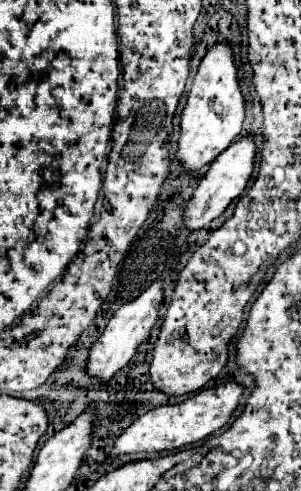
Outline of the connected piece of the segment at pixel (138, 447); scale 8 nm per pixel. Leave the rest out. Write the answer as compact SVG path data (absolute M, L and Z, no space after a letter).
M229 381L229 383L221 383L209 389L201 389L199 393L195 393L193 397L175 403L175 405L161 405L157 409L151 409L149 413L141 415L139 419L135 419L115 441L115 447L111 451L111 455L123 455L123 453L141 453L141 451L171 451L171 449L179 449L183 445L189 443L197 443L209 435L213 435L215 431L219 431L223 425L229 423L231 415L235 413L235 409L239 407L239 401L245 393L243 383L237 381Z

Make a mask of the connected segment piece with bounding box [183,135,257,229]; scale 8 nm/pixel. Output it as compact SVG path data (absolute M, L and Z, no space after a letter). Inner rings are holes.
M245 135L233 141L225 151L217 155L217 159L211 163L209 171L201 179L199 187L195 189L191 201L185 207L183 219L187 229L201 229L207 227L215 217L219 217L233 199L241 197L247 189L247 183L251 179L251 173L255 169L255 157L257 157L257 145L255 145L255 135Z

